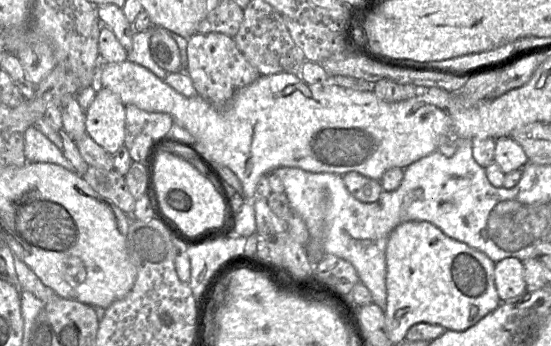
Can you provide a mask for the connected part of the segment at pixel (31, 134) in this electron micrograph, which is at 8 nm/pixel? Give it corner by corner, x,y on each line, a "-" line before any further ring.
30,126
24,133
24,153
28,162
53,163
75,171
60,149
34,126

